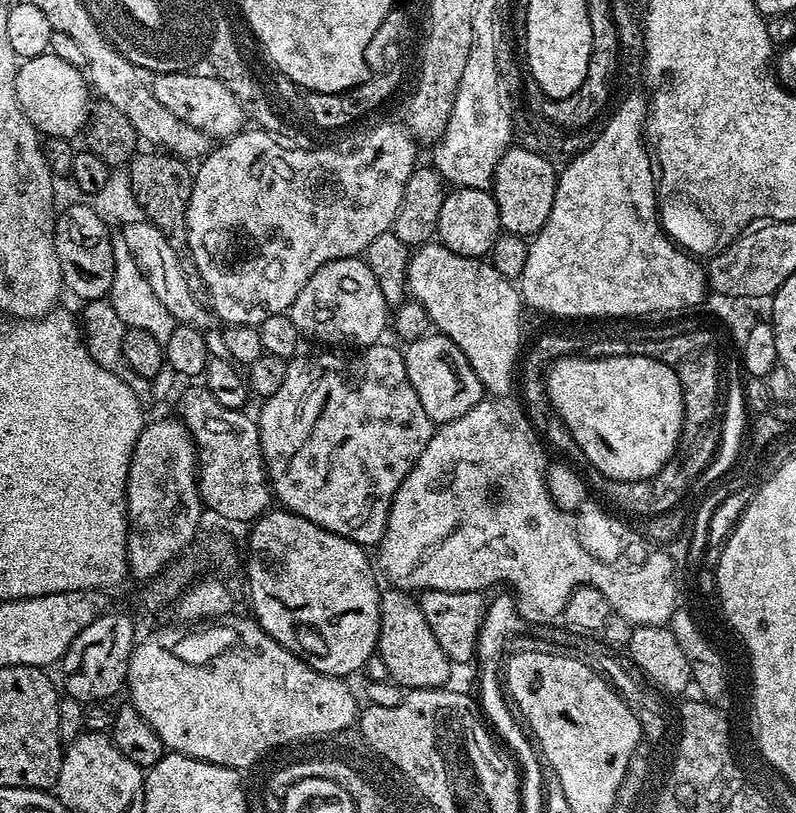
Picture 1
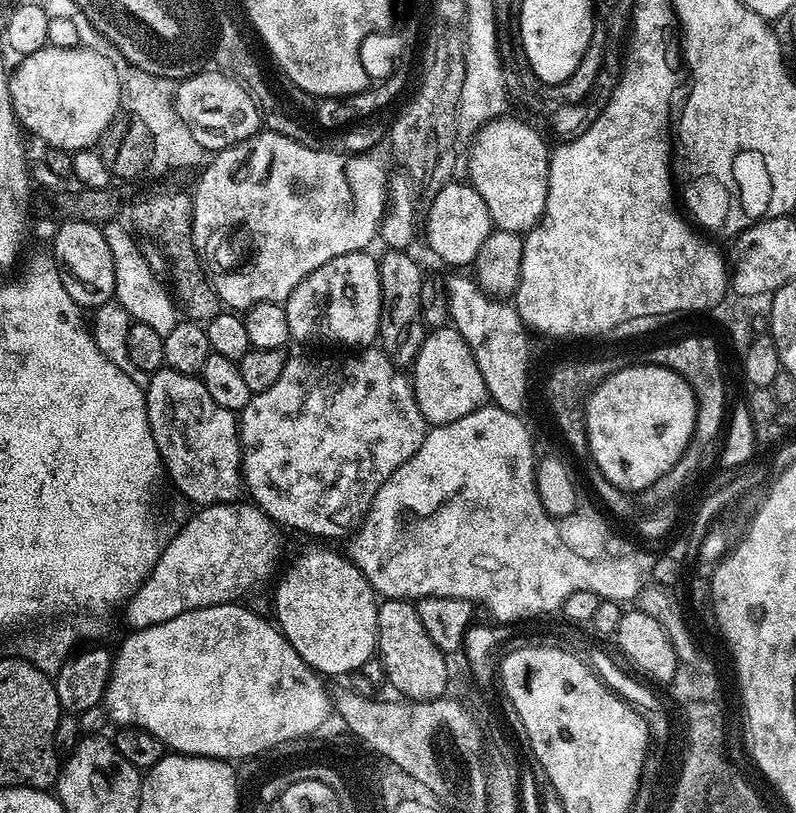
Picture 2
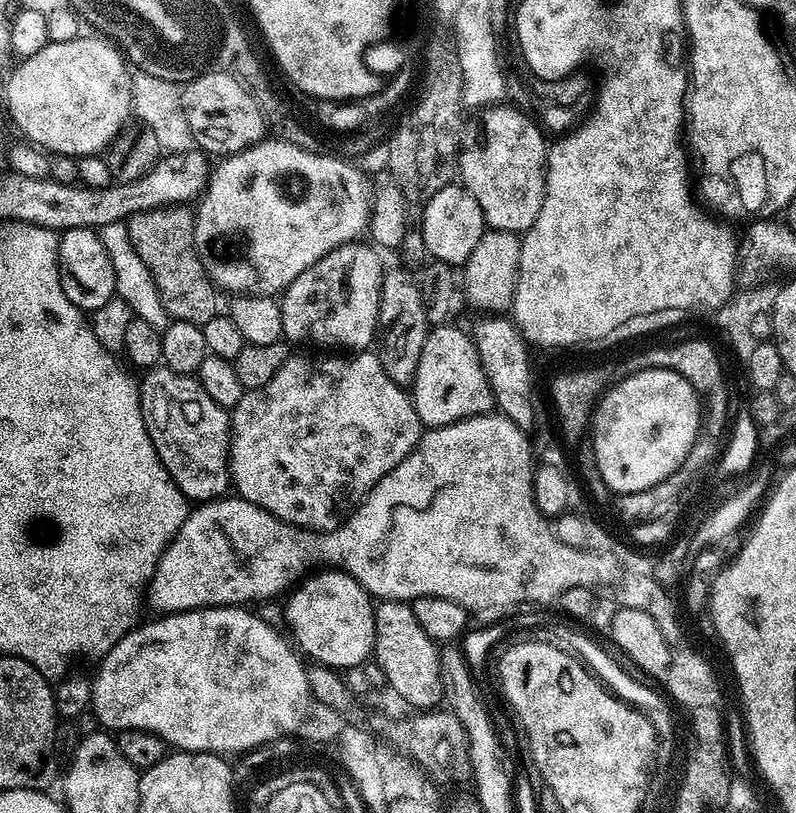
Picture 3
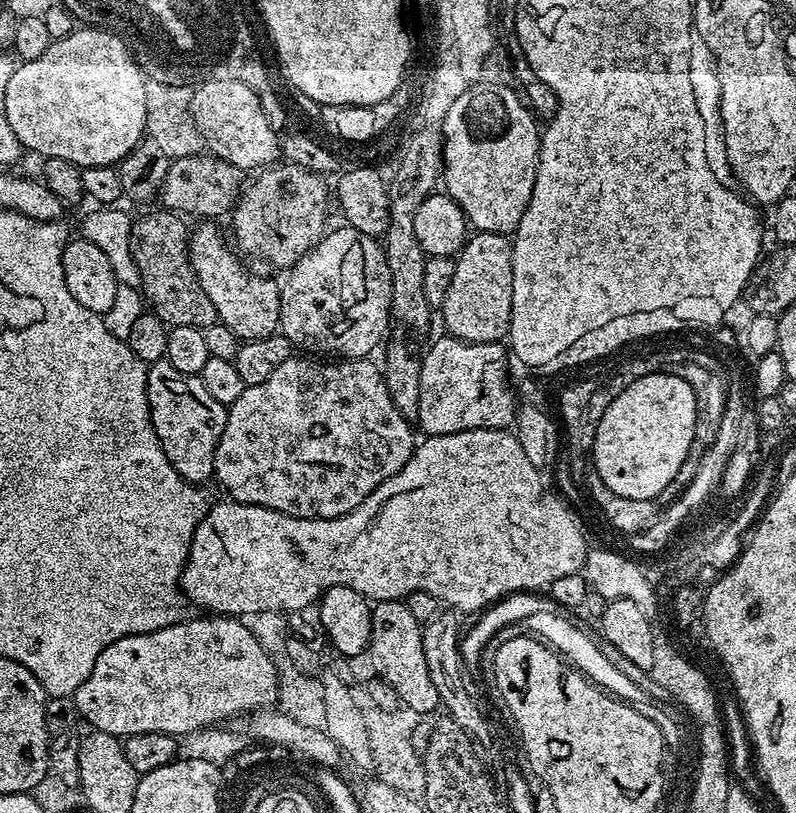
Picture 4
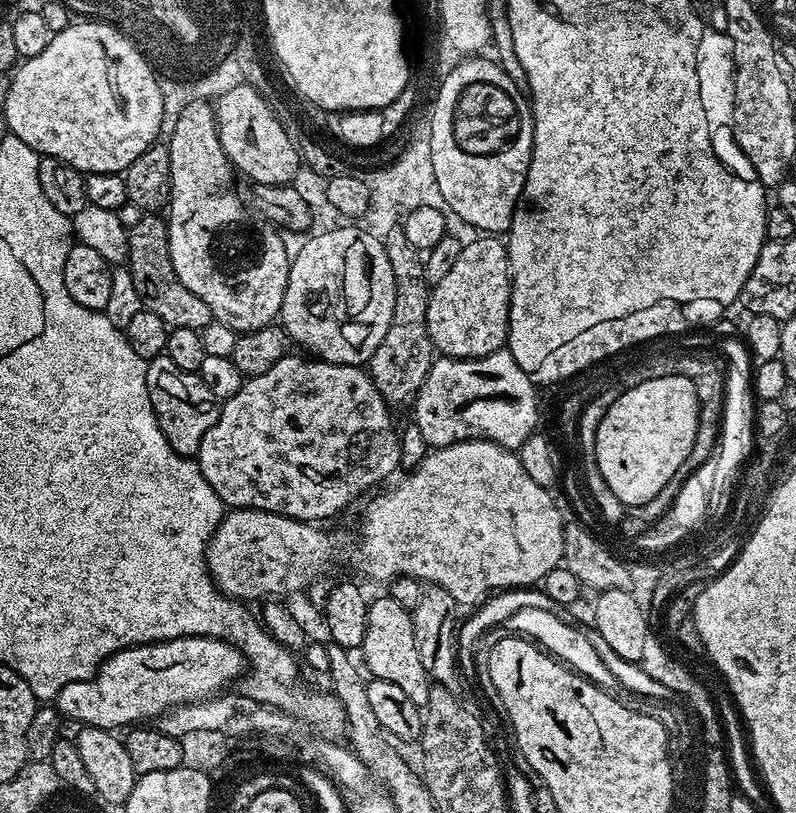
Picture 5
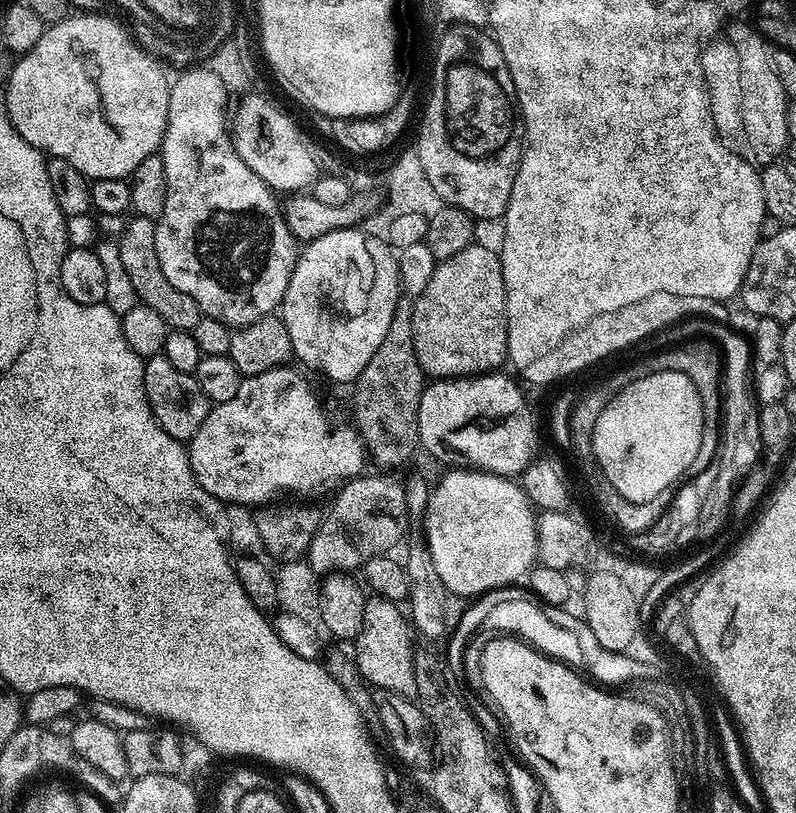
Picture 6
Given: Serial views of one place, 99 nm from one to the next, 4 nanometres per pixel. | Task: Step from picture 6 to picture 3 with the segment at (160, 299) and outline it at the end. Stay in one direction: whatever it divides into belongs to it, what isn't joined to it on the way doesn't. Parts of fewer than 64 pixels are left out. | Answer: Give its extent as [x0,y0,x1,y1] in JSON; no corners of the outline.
[126,206,218,326]

